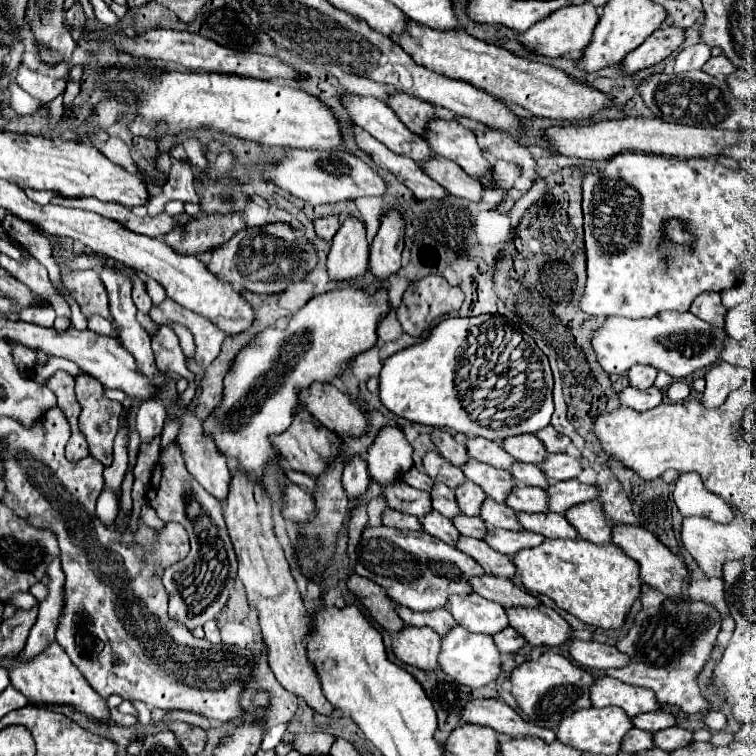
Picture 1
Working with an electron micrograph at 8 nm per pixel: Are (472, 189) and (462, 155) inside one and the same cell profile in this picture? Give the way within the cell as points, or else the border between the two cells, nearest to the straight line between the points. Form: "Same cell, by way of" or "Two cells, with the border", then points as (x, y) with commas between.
Two cells, with the border (433, 153), (452, 160), (460, 168), (463, 168), (469, 177), (484, 180)

